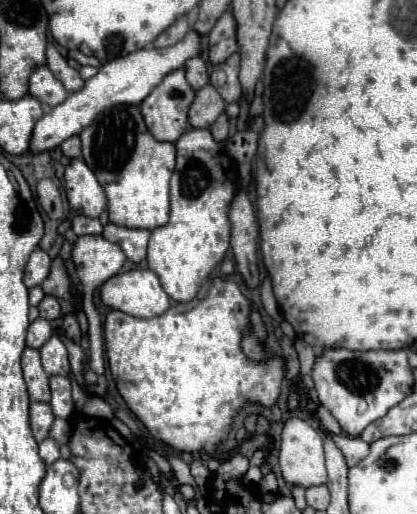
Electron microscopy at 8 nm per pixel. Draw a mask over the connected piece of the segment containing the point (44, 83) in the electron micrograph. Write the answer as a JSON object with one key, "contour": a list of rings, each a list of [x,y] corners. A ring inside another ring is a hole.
{"contour":[[[46,65],[38,67],[30,75],[30,95],[38,97],[38,101],[42,101],[50,107],[60,105],[68,97],[64,85],[50,73],[50,69]]]}

